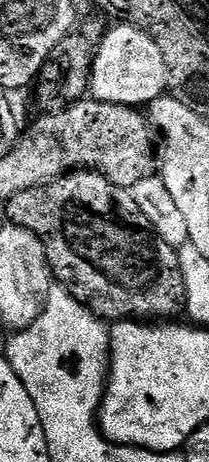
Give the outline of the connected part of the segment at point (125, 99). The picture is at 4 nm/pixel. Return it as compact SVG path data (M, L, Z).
M117 23L106 32L97 48L95 63L89 80L92 100L130 107L148 107L151 102L167 93L167 63L159 52L159 43L150 33L134 25Z

